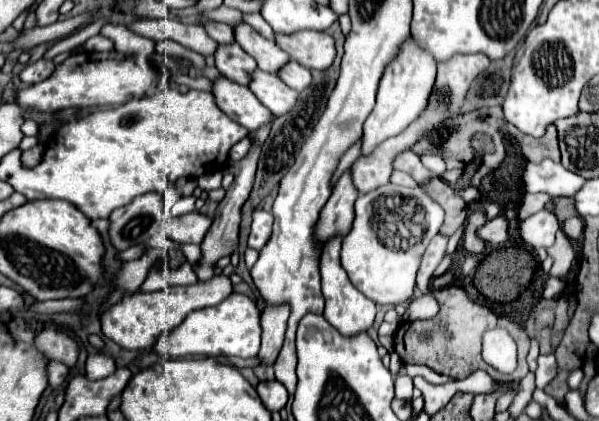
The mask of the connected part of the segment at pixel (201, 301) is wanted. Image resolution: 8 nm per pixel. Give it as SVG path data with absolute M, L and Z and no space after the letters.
M219 274L211 282L197 282L193 286L169 286L159 292L137 292L133 296L123 296L119 304L107 310L105 316L101 316L101 328L109 340L113 340L125 350L147 350L157 344L157 338L175 330L189 312L207 306L217 306L231 292L233 284L223 274Z

